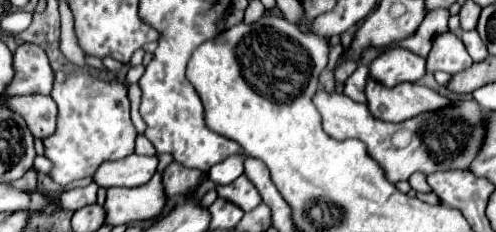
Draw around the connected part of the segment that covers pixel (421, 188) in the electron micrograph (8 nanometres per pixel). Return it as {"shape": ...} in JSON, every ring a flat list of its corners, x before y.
{"shape":[[423,173,413,175,413,179,409,179,409,183,411,183,411,187,413,187,417,193,431,193,431,187,429,187,429,183,427,183,427,179,425,179]]}

